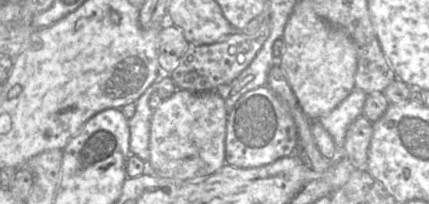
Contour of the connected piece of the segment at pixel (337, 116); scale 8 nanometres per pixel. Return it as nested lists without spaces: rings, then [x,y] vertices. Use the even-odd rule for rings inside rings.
[[[354,87],[349,96],[335,109],[318,119],[323,128],[331,135],[340,153],[342,153],[348,127],[357,117],[363,115],[366,96],[364,91]]]

